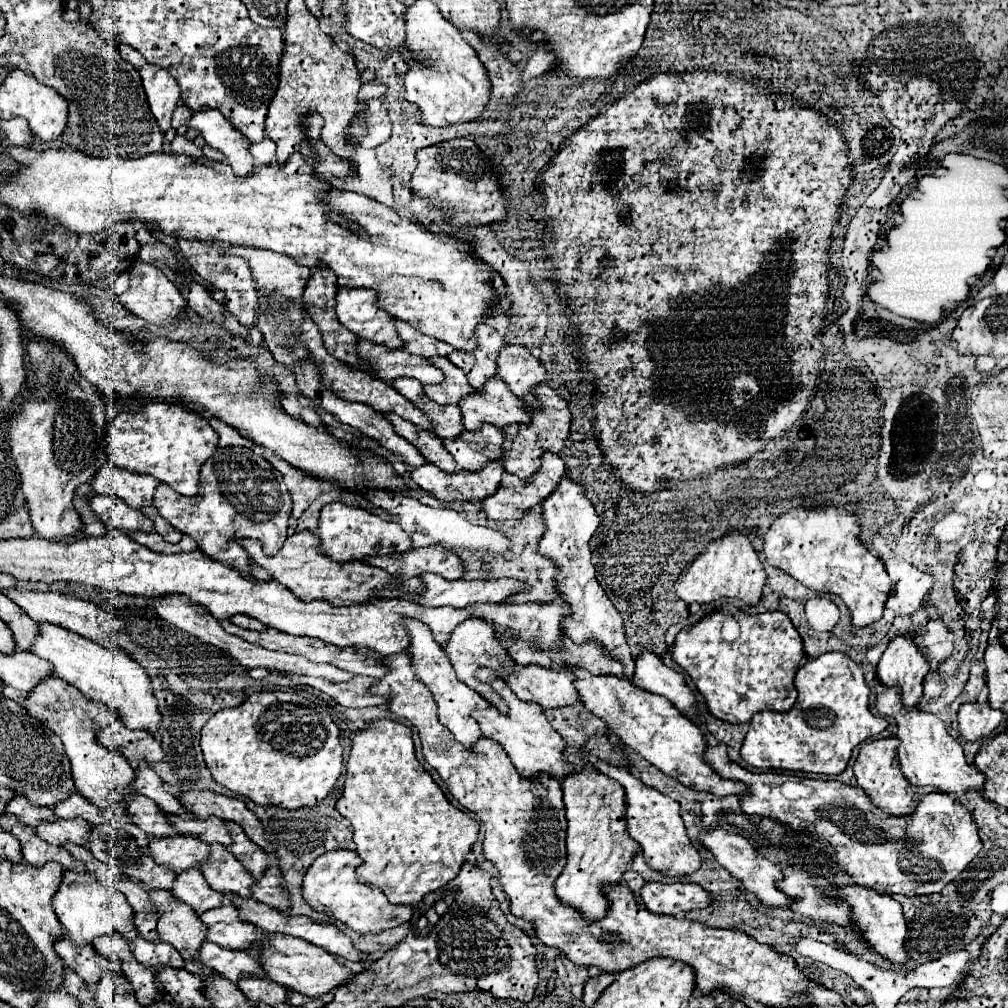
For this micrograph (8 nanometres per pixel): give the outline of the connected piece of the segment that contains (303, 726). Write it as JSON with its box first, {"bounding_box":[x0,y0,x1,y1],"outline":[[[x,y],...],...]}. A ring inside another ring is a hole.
{"bounding_box":[200,677,342,809],"outline":[[[278,677],[276,683],[260,683],[264,691],[252,693],[238,707],[218,711],[204,723],[200,731],[204,761],[216,783],[248,797],[258,805],[278,805],[284,809],[318,805],[330,793],[342,773],[340,731],[332,721],[328,709],[322,705],[324,695],[314,687],[292,683],[286,677]]]}

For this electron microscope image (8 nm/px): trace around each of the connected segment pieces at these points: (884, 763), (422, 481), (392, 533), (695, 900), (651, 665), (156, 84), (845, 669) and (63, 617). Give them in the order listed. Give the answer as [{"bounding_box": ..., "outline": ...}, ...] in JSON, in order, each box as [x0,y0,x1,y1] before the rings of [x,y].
[{"bounding_box":[854,737,936,815],"outline":[[[888,737],[888,739],[876,739],[876,741],[868,741],[860,747],[860,753],[854,761],[854,775],[858,779],[858,785],[870,795],[870,799],[886,813],[892,815],[910,815],[918,801],[926,795],[926,793],[934,793],[936,789],[930,787],[912,787],[908,785],[906,777],[900,771],[900,765],[896,761],[896,749],[898,749],[900,741],[896,737]]]},{"bounding_box":[410,461,502,501],"outline":[[[492,461],[488,467],[468,473],[460,471],[454,475],[444,473],[432,463],[426,463],[410,473],[412,481],[438,501],[482,501],[496,493],[502,481],[502,463]]]},{"bounding_box":[316,503,412,563],"outline":[[[346,503],[324,505],[320,513],[320,527],[316,533],[322,539],[322,549],[338,563],[348,563],[348,561],[362,563],[366,557],[406,553],[412,549],[410,535],[398,523],[384,521],[366,509],[352,507]]]},{"bounding_box":[640,883,712,915],"outline":[[[646,883],[640,891],[640,897],[648,911],[662,915],[704,909],[712,903],[712,895],[696,883]]]},{"bounding_box":[634,649,696,721],"outline":[[[642,649],[636,657],[634,669],[634,685],[642,687],[650,693],[658,693],[666,697],[678,711],[696,721],[696,699],[688,685],[684,683],[684,675],[666,667],[658,655],[648,649]]]},{"bounding_box":[140,63,180,131],"outline":[[[146,63],[140,69],[140,77],[142,77],[142,85],[146,91],[152,115],[156,117],[160,129],[168,131],[172,113],[180,101],[180,87],[176,85],[174,77],[158,65]]]},{"bounding_box":[742,653,888,775],"outline":[[[824,653],[806,661],[796,673],[796,689],[798,699],[790,711],[760,711],[752,717],[742,743],[742,759],[752,767],[840,775],[850,751],[888,727],[882,717],[872,715],[862,669],[844,653]]]},{"bounding_box":[4,589,126,643],"outline":[[[4,589],[4,595],[8,595],[14,603],[18,603],[36,623],[52,623],[58,627],[64,627],[72,633],[78,633],[90,641],[96,643],[104,643],[108,637],[112,637],[112,633],[118,631],[126,631],[124,621],[112,621],[106,617],[106,613],[96,607],[92,601],[82,601],[78,597],[72,595],[64,595],[58,591],[30,591],[30,589]]]}]

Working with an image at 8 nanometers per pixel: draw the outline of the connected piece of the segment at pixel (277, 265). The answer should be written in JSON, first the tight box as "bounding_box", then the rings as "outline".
{"bounding_box":[226,247,312,299],"outline":[[[232,247],[226,253],[244,257],[248,261],[260,297],[270,293],[280,293],[290,299],[300,299],[312,275],[308,267],[298,265],[288,255],[262,249],[246,249],[246,247]]]}

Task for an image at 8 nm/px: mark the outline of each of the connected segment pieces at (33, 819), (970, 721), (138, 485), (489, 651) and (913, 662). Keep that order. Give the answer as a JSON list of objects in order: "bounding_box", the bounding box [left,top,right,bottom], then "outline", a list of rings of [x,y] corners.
[{"bounding_box":[6,795,58,827],"outline":[[[22,795],[14,797],[14,799],[8,803],[6,811],[12,813],[12,815],[16,815],[16,817],[18,817],[24,825],[28,825],[28,827],[36,827],[36,825],[40,825],[40,823],[44,823],[44,821],[56,821],[56,819],[58,819],[58,817],[52,813],[50,807],[34,807],[34,805],[32,805],[26,797],[22,797]]]},{"bounding_box":[958,701,1004,741],"outline":[[[980,701],[964,703],[960,705],[960,711],[958,711],[960,733],[966,741],[980,741],[982,737],[988,737],[1000,725],[1002,719],[1004,719],[1004,713]]]},{"bounding_box":[92,465,160,509],"outline":[[[116,465],[100,469],[92,481],[92,489],[96,493],[120,497],[132,509],[152,505],[152,495],[158,485],[160,483],[154,477],[128,473],[126,469],[120,469]]]},{"bounding_box":[444,619,508,713],"outline":[[[466,619],[464,623],[460,623],[460,625],[454,629],[454,633],[452,633],[448,645],[444,647],[444,651],[446,651],[448,659],[450,659],[450,663],[454,665],[456,673],[458,673],[458,679],[460,679],[462,683],[466,683],[466,685],[472,687],[474,691],[478,691],[484,699],[488,699],[488,701],[490,701],[494,707],[498,707],[502,713],[508,713],[508,705],[506,705],[504,699],[492,689],[492,685],[488,685],[488,683],[484,683],[484,681],[480,681],[480,679],[476,677],[476,669],[480,669],[480,667],[492,669],[492,671],[496,673],[496,677],[500,677],[502,681],[504,681],[504,677],[508,677],[508,665],[504,665],[504,661],[508,659],[508,655],[506,655],[506,649],[504,649],[502,645],[498,645],[498,641],[496,641],[496,637],[494,637],[492,625],[488,625],[488,623],[482,621],[482,619]]]},{"bounding_box":[878,637,930,705],"outline":[[[894,637],[878,661],[878,679],[884,685],[900,687],[904,705],[918,705],[922,681],[930,671],[926,657],[910,637]]]}]

